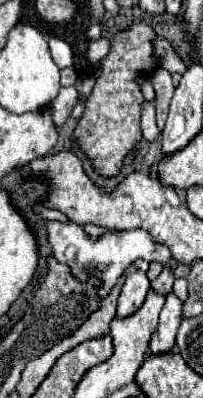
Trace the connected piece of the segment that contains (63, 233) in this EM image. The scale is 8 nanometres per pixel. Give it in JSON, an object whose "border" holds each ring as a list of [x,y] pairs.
{"border":[[[45,222],[47,228],[47,240],[53,248],[53,256],[61,262],[67,264],[71,274],[79,280],[79,282],[87,282],[89,278],[99,278],[101,284],[97,288],[97,296],[105,298],[111,288],[115,286],[115,282],[119,280],[119,276],[135,262],[135,260],[147,260],[147,262],[161,262],[167,264],[171,260],[171,252],[167,246],[157,244],[151,240],[151,236],[141,230],[121,230],[121,232],[105,232],[99,238],[91,238],[89,234],[85,234],[81,224],[75,222]]]}

